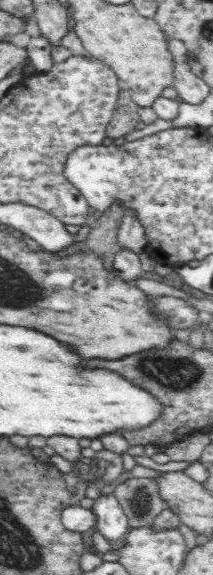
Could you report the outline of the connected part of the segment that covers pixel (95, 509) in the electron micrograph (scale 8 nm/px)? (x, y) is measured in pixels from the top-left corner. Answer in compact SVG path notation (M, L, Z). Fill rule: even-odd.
M111 494L100 495L94 502L91 510L95 515L95 530L111 544L121 545L125 536L131 531L128 518L117 502L117 498Z

